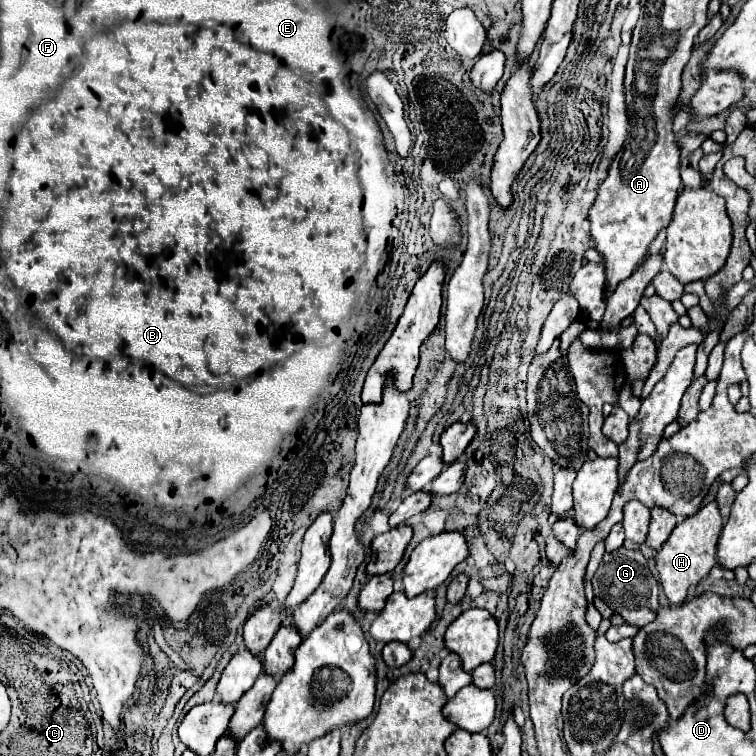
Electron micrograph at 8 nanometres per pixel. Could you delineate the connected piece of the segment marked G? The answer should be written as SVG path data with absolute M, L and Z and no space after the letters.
M620 547L612 553L604 553L600 567L592 577L594 595L600 597L614 613L622 615L626 623L644 627L648 621L656 617L658 611L658 583L650 573L646 559L640 551Z

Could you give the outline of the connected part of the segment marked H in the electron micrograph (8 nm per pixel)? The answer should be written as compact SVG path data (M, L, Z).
M710 501L694 517L680 521L670 533L668 541L656 553L656 567L660 573L660 581L672 605L684 603L688 587L700 583L700 579L704 579L710 573L710 569L716 565L716 539L722 531L722 525L724 521L718 505L716 501Z

